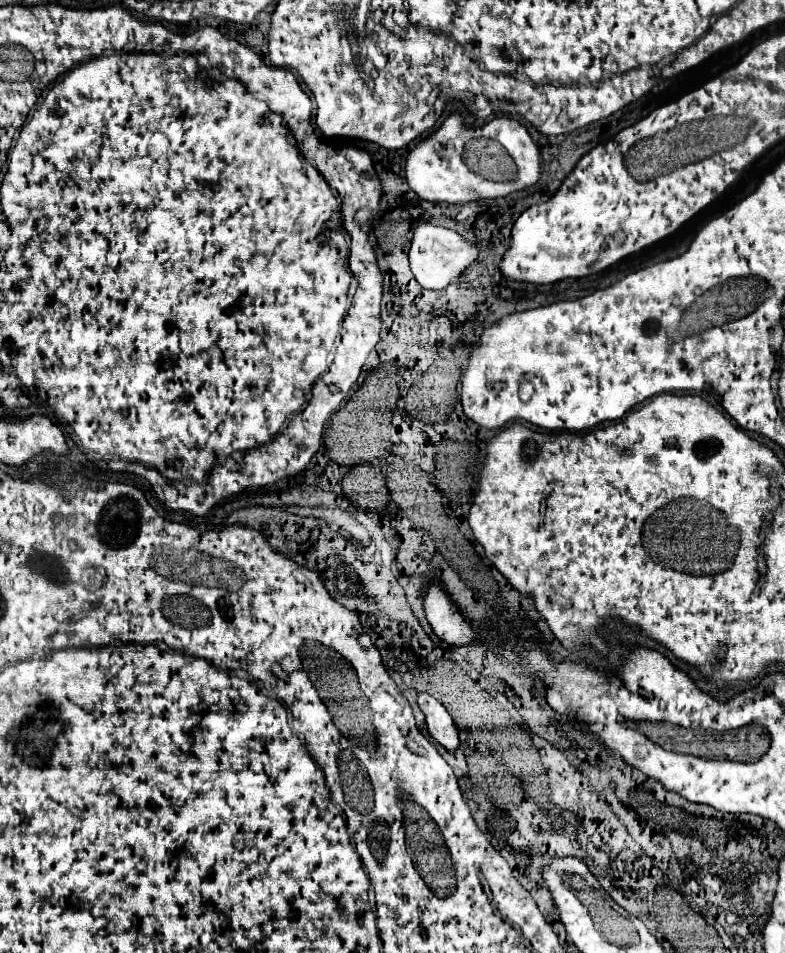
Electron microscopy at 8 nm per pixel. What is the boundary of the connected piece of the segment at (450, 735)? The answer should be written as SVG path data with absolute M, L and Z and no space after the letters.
M428 693L418 695L418 705L420 705L422 713L426 715L426 725L428 725L430 737L434 741L438 741L444 749L454 753L460 745L460 739L458 739L458 727L452 721L450 713L444 709L444 705L438 699L430 697Z

